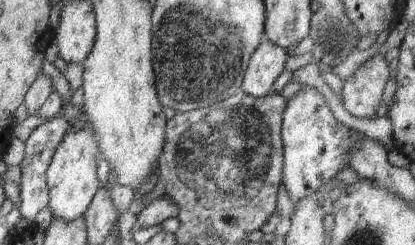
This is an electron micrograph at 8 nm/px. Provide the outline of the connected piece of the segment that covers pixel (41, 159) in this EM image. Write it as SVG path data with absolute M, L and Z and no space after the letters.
M66 117L54 118L46 121L36 127L30 134L25 143L26 154L21 164L21 189L20 189L20 206L19 211L21 218L33 223L33 220L42 210L49 205L49 188L47 185L47 170L52 160L52 156L58 148L61 138L64 138L65 132L69 129L68 119Z

